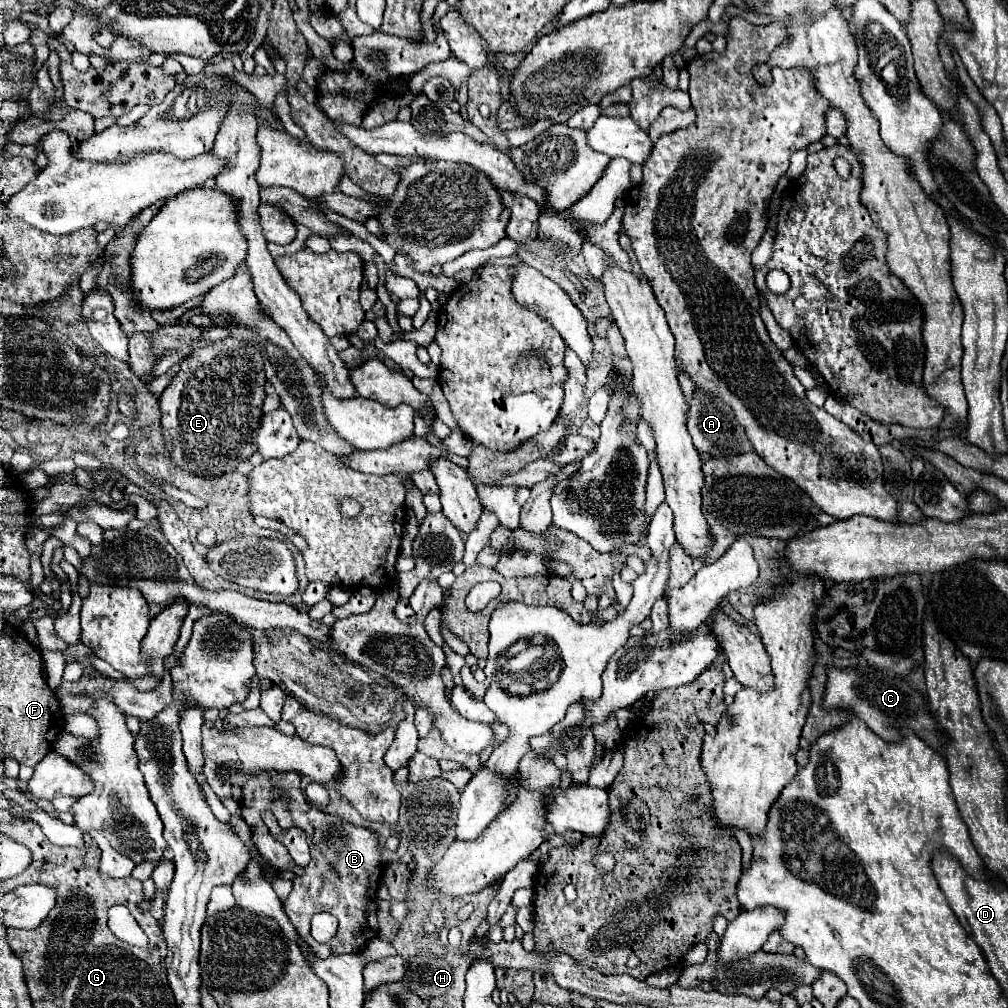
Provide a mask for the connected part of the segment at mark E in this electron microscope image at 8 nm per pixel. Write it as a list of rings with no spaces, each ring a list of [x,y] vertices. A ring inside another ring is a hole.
[[[237,338],[211,342],[187,358],[159,398],[161,428],[171,460],[183,472],[213,478],[235,472],[239,462],[257,450],[257,428],[265,400],[265,370],[261,354]]]

